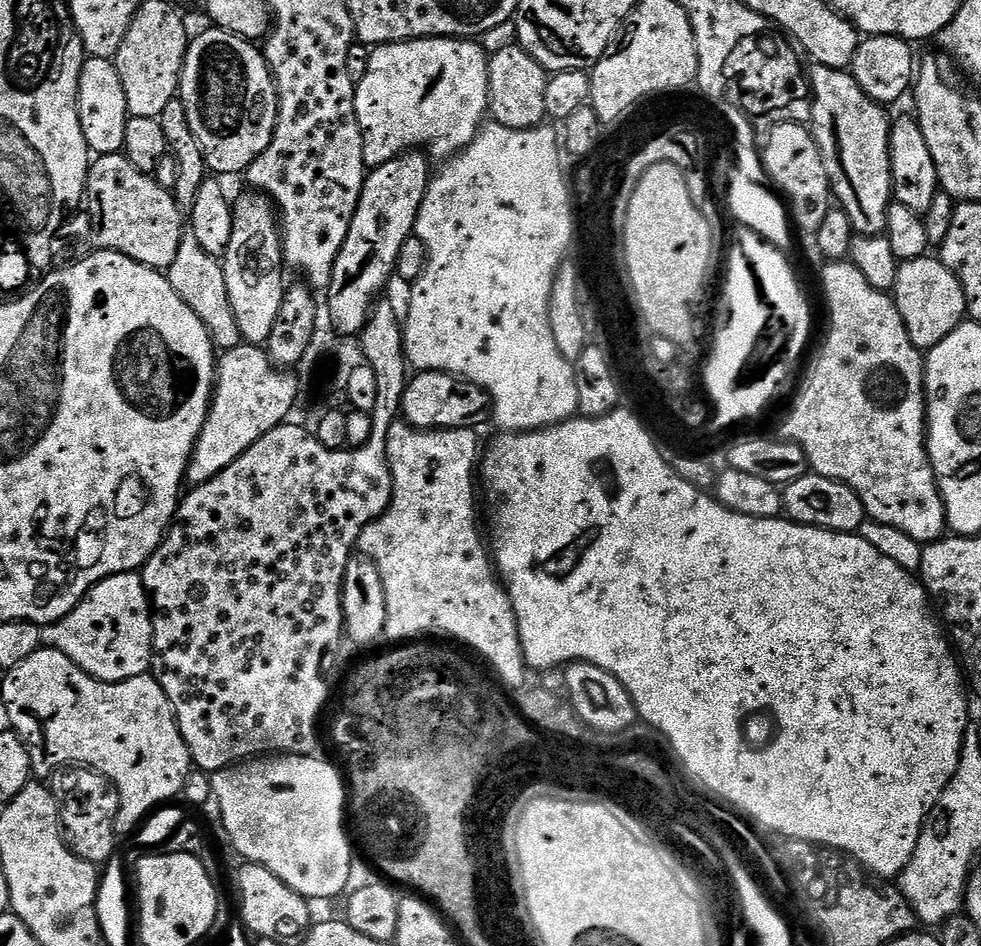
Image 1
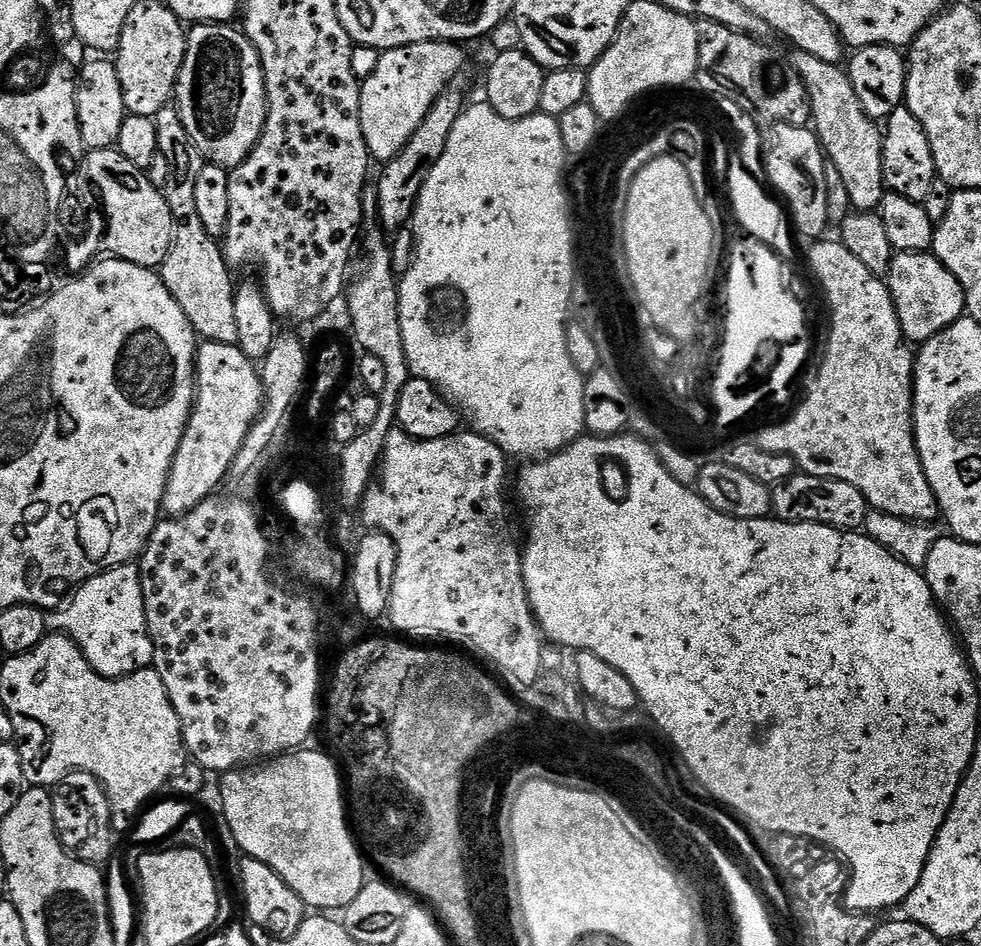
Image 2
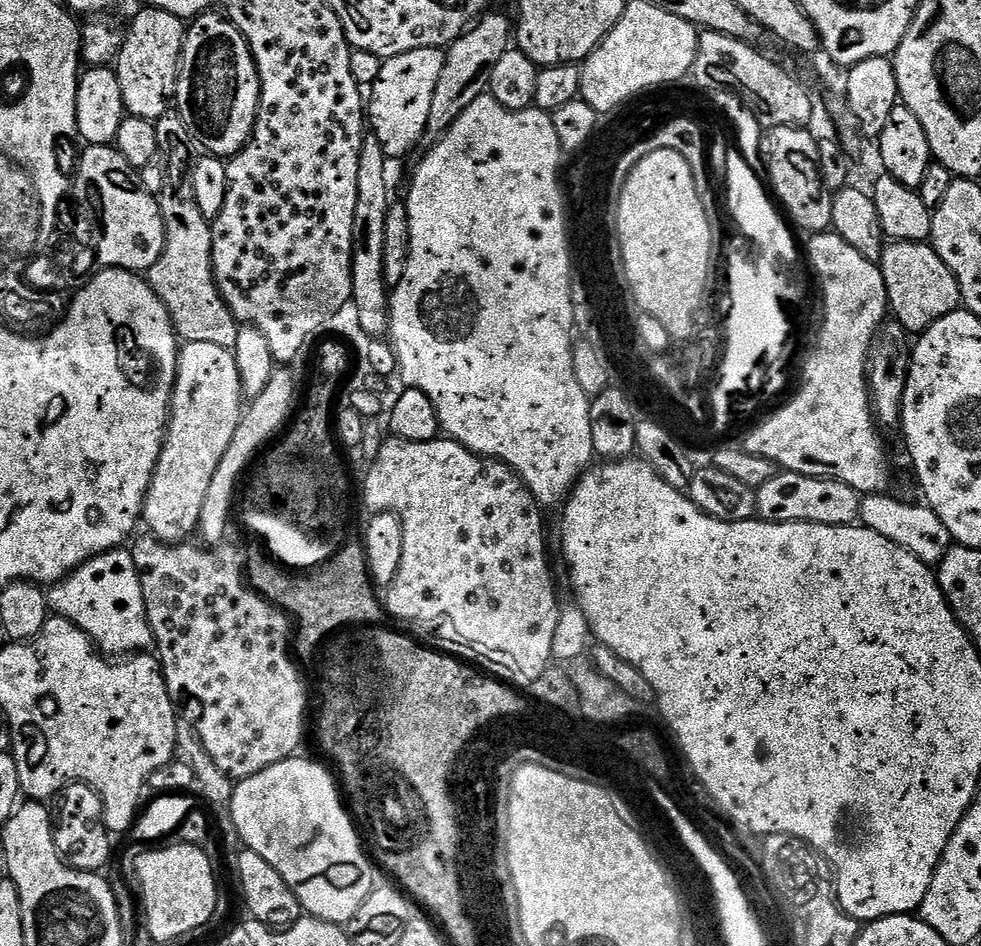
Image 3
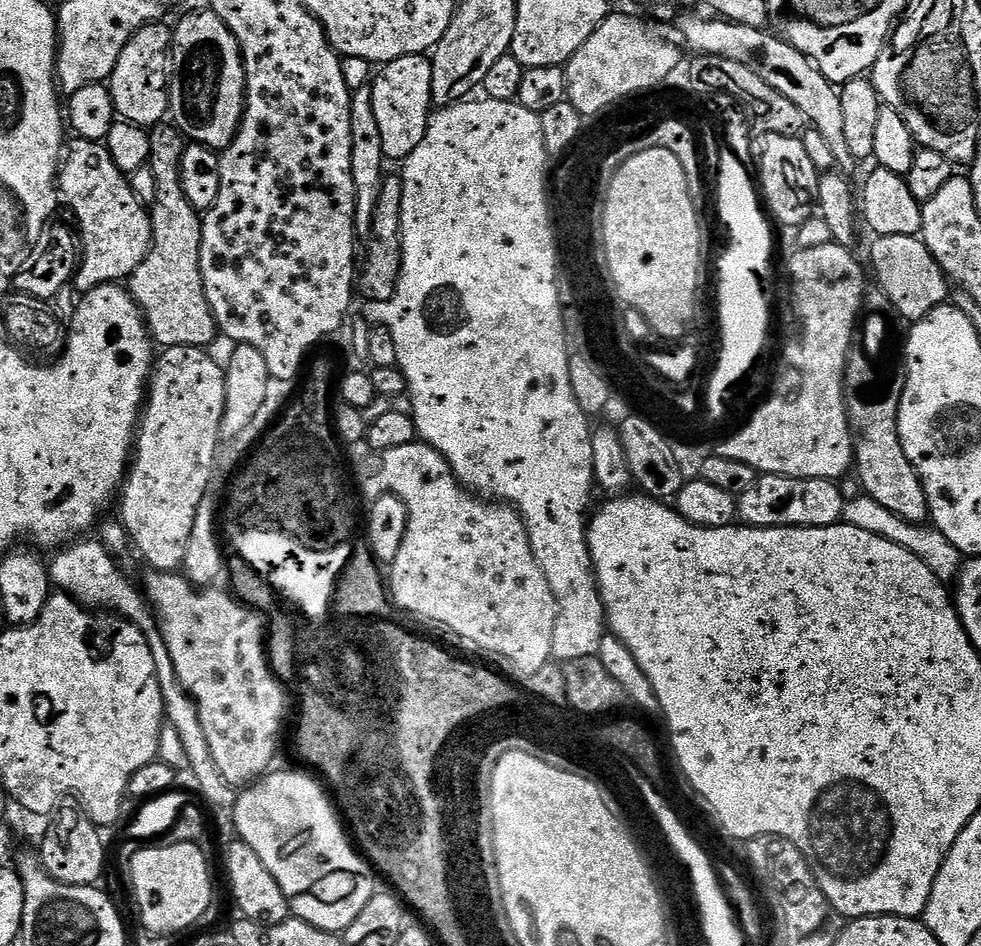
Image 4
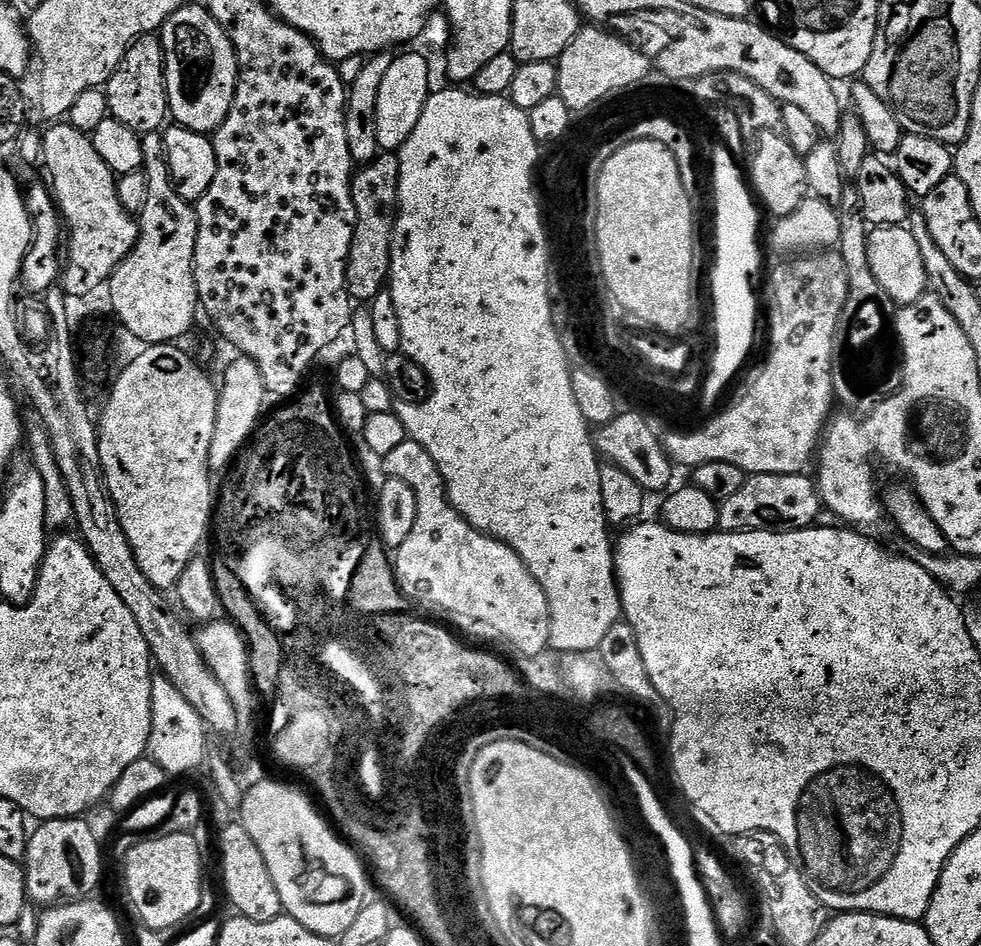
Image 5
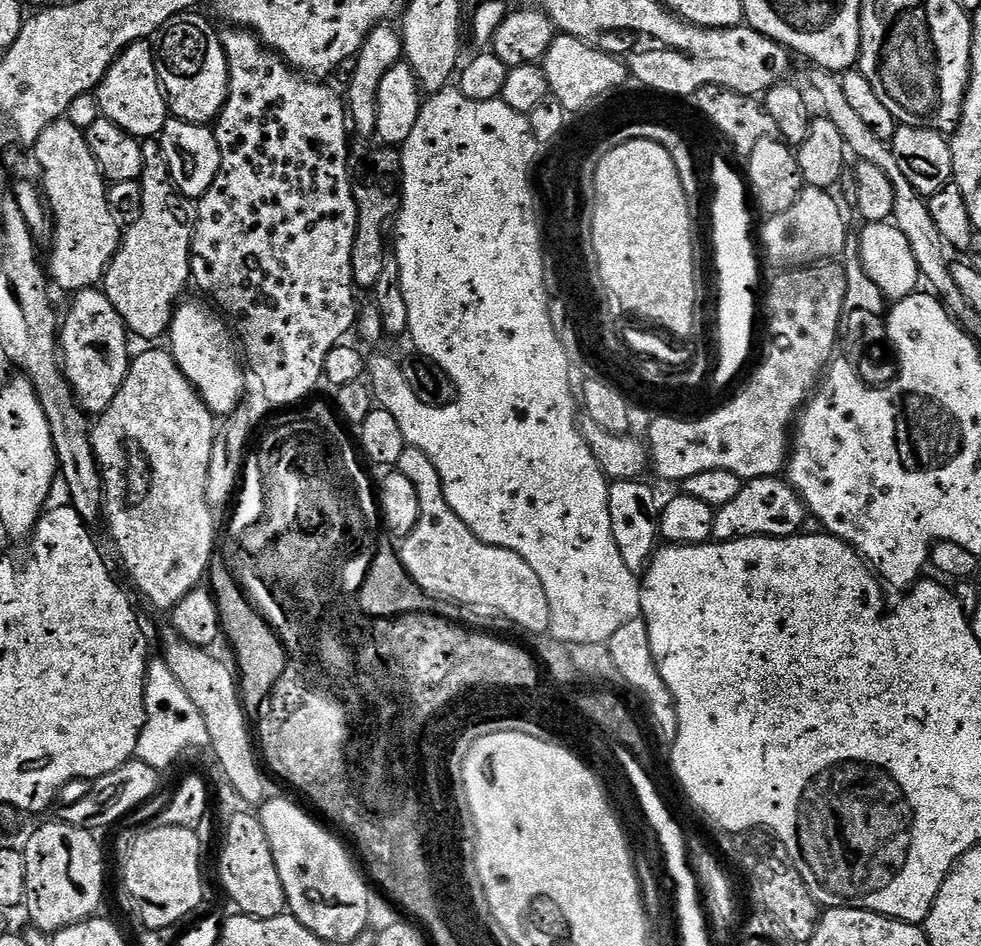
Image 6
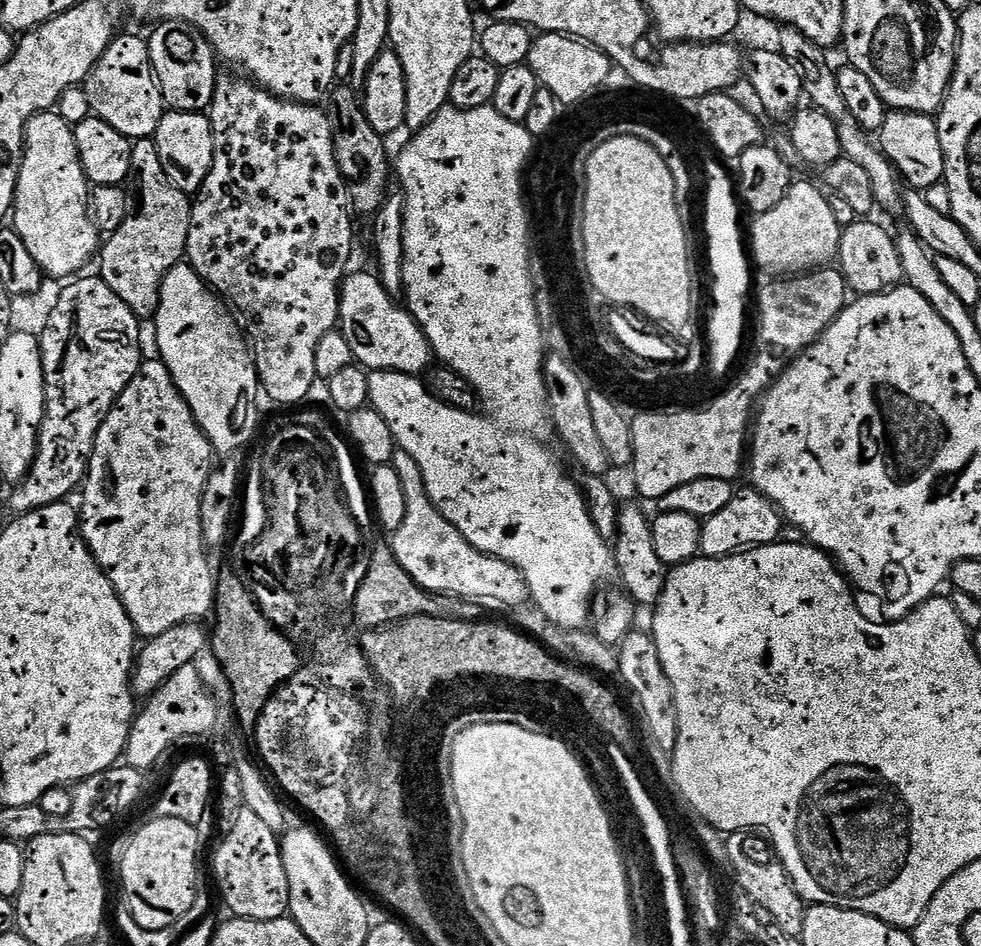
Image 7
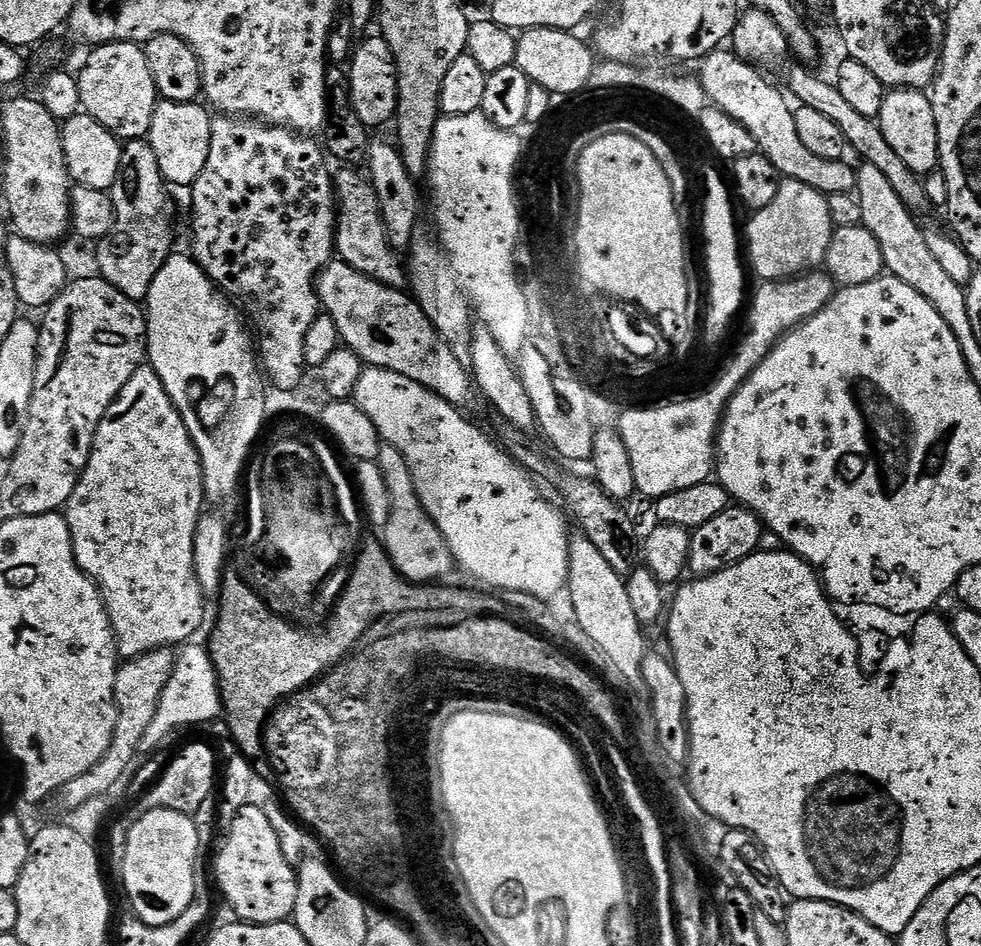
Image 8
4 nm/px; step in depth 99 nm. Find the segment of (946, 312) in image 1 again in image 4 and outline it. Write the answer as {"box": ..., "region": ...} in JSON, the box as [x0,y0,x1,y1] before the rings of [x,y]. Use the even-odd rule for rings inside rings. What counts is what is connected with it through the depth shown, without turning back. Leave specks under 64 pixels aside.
{"box":[872,236,950,322],"region":[[[876,236],[873,241],[872,268],[876,271],[877,282],[880,283],[877,284],[879,291],[888,295],[890,302],[896,307],[896,311],[901,317],[905,316],[908,322],[923,320],[939,304],[943,304],[949,299],[950,281],[920,236]]]}

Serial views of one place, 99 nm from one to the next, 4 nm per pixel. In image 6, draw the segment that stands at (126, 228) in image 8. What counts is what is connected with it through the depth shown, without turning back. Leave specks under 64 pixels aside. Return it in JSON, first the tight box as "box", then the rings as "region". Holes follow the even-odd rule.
{"box":[102,138,194,342],"region":[[[148,138],[144,145],[144,169],[140,175],[140,189],[142,190],[142,215],[134,226],[130,226],[120,237],[120,248],[114,254],[110,266],[104,271],[102,291],[106,298],[110,298],[110,306],[118,310],[120,321],[128,328],[133,337],[141,336],[148,342],[156,340],[167,333],[172,324],[172,316],[176,313],[181,303],[184,291],[192,280],[192,229],[194,216],[188,207],[189,201],[176,190],[176,183],[168,169],[166,158],[160,149],[160,141],[156,138]]]}

